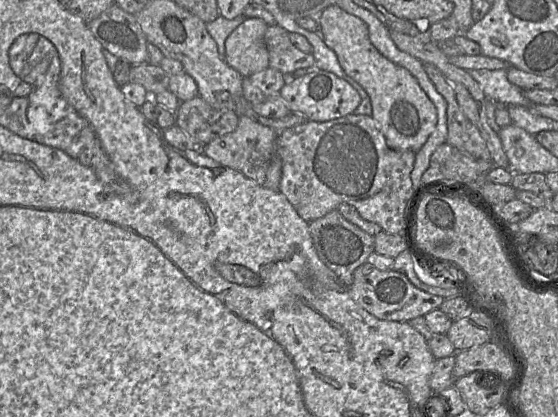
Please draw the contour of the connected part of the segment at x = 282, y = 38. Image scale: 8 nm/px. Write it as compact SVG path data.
M279 25L267 27L264 42L269 54L269 66L285 76L315 64L313 54L305 53L294 46L289 38L289 32Z

